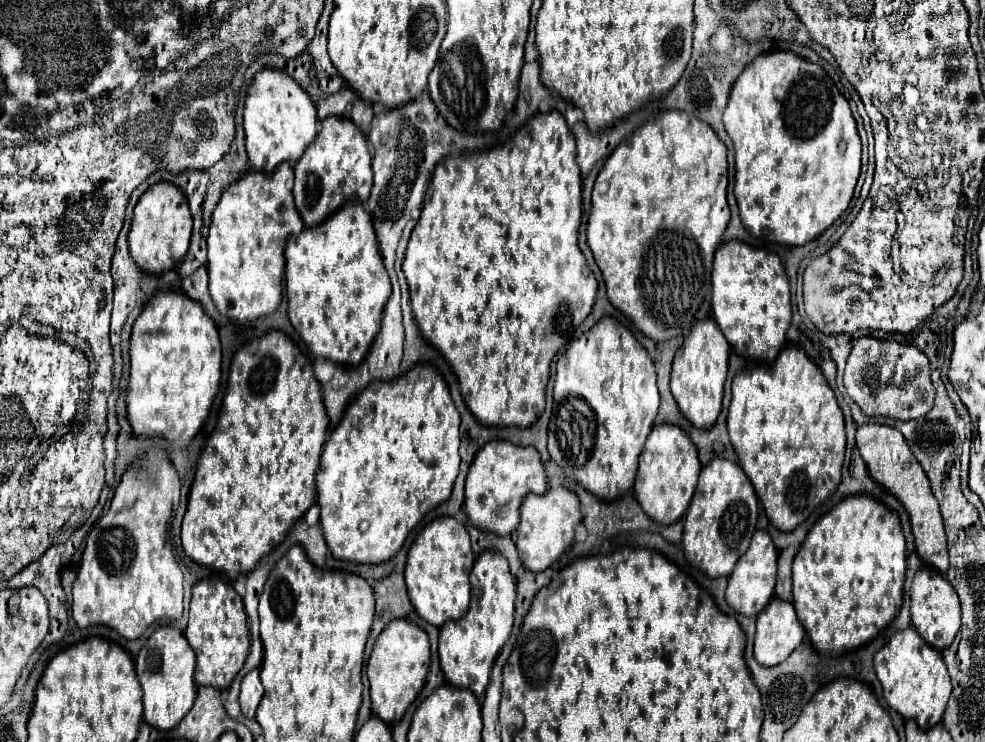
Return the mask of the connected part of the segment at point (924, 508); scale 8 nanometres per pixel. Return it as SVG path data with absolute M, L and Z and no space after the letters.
M865 424L857 428L857 448L867 464L871 478L881 486L885 486L909 512L919 558L927 564L933 564L941 574L945 574L949 568L949 556L947 556L947 538L939 514L939 504L931 492L927 474L923 472L913 452L909 450L905 438L895 428L881 424Z

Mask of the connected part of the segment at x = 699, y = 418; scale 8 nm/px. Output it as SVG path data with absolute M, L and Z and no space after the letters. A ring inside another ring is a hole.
M711 318L695 322L693 330L685 336L683 344L679 346L671 370L671 394L679 410L695 428L711 428L721 412L727 360L729 344L725 342L721 330L717 330L717 324Z

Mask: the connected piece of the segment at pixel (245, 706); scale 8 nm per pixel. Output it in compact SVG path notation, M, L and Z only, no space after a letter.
M255 668L241 682L241 694L239 694L241 712L247 718L255 718L255 710L257 710L261 698L263 698L263 686L259 680L259 668Z

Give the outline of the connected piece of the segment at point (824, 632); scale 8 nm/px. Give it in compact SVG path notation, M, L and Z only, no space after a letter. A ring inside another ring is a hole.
M869 494L841 500L809 530L793 560L793 606L821 654L855 650L875 638L899 614L907 568L897 512Z

